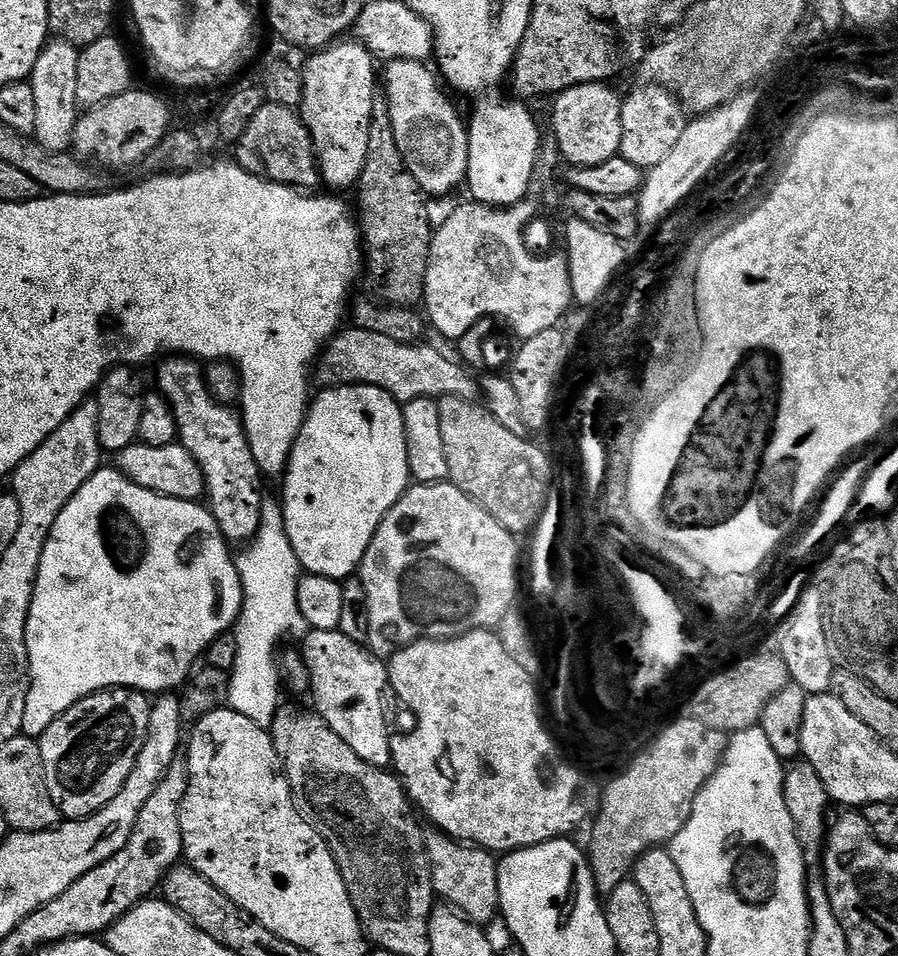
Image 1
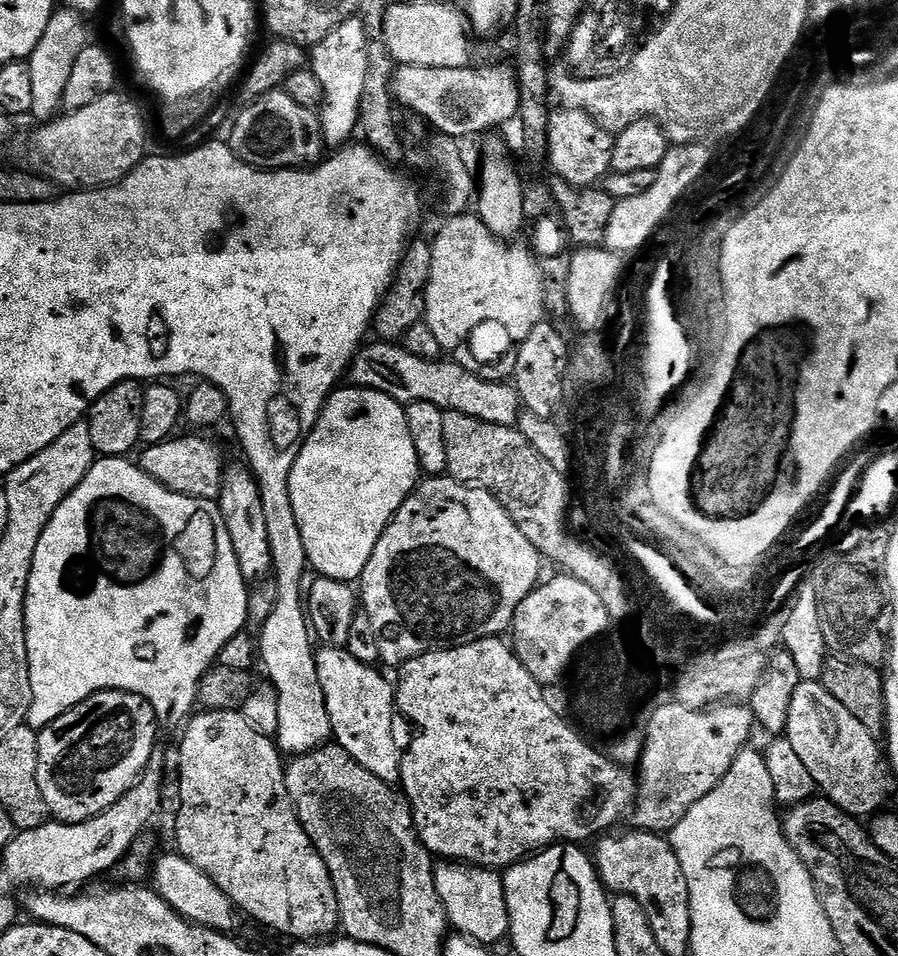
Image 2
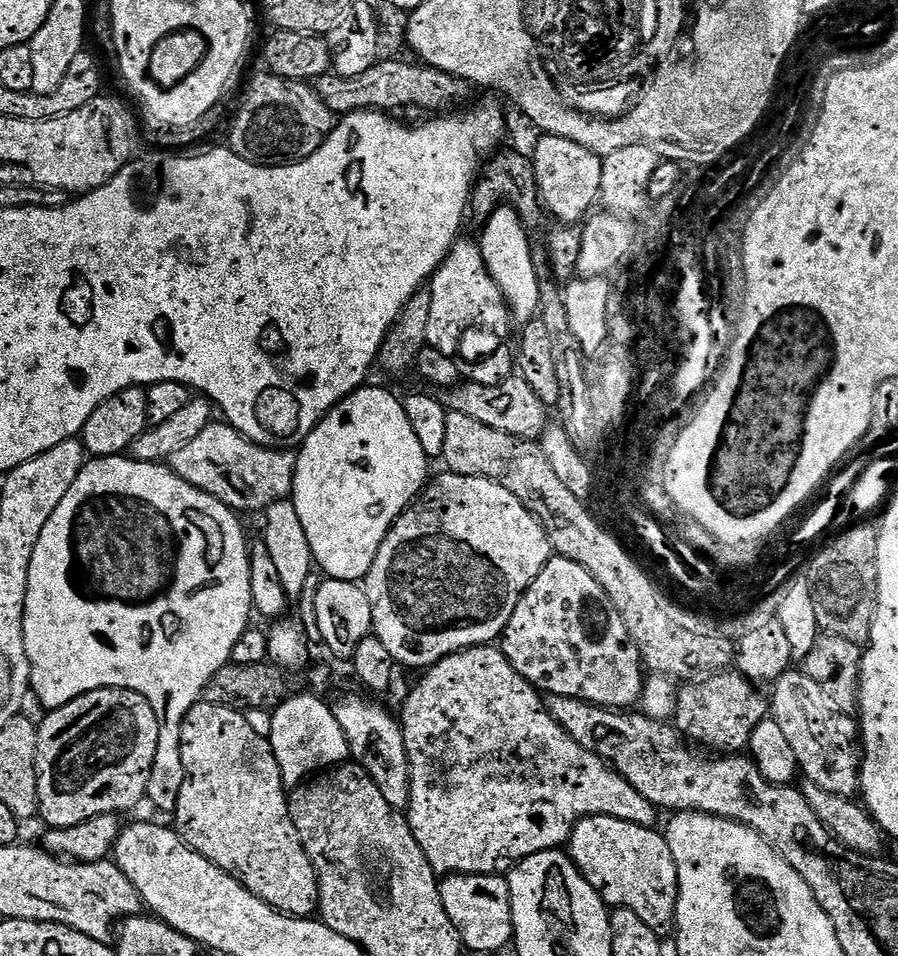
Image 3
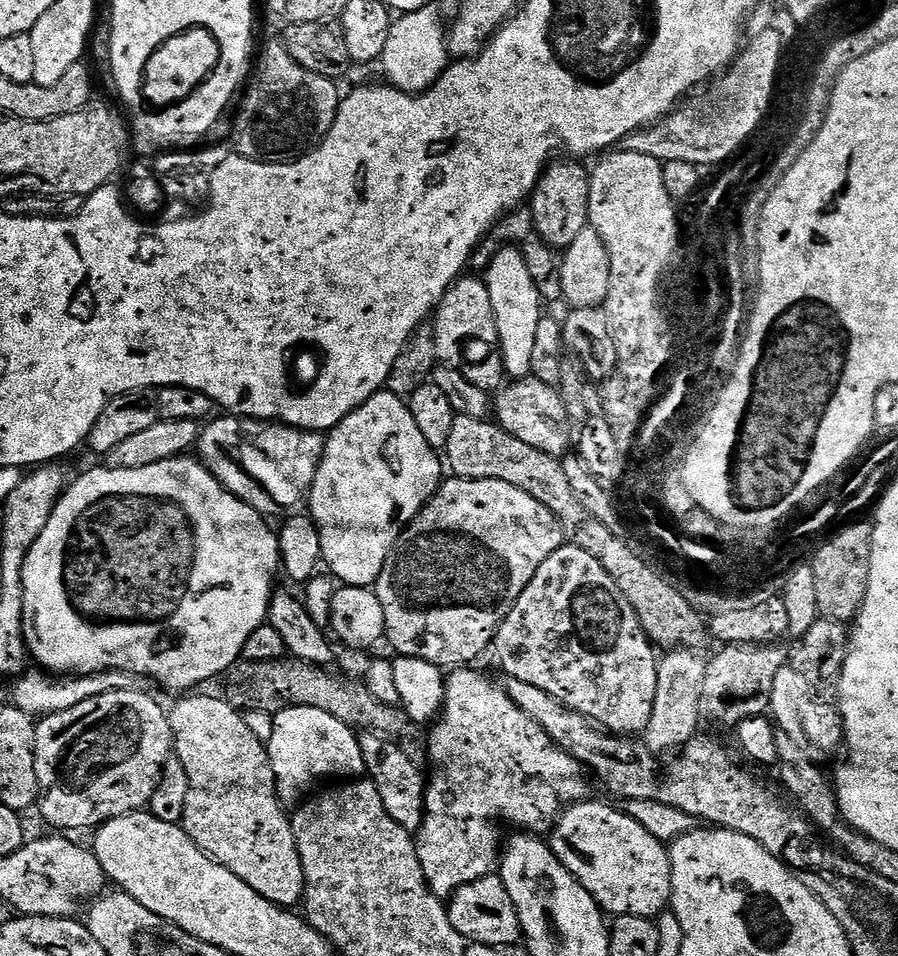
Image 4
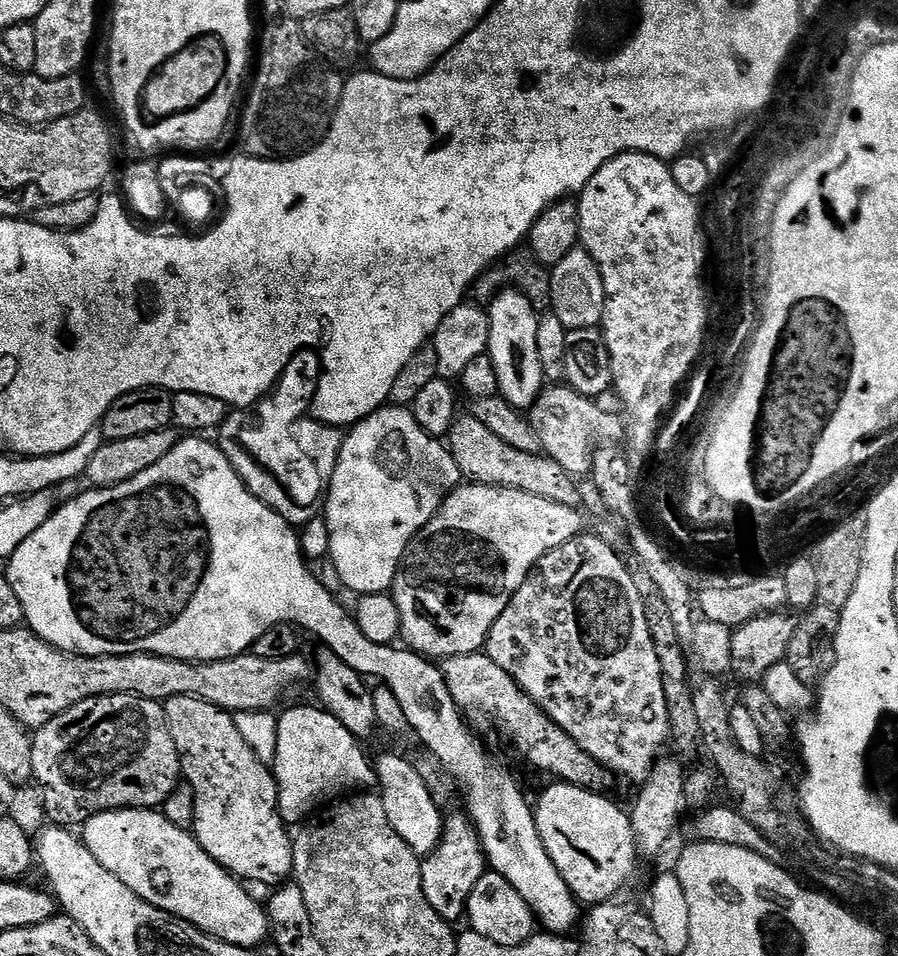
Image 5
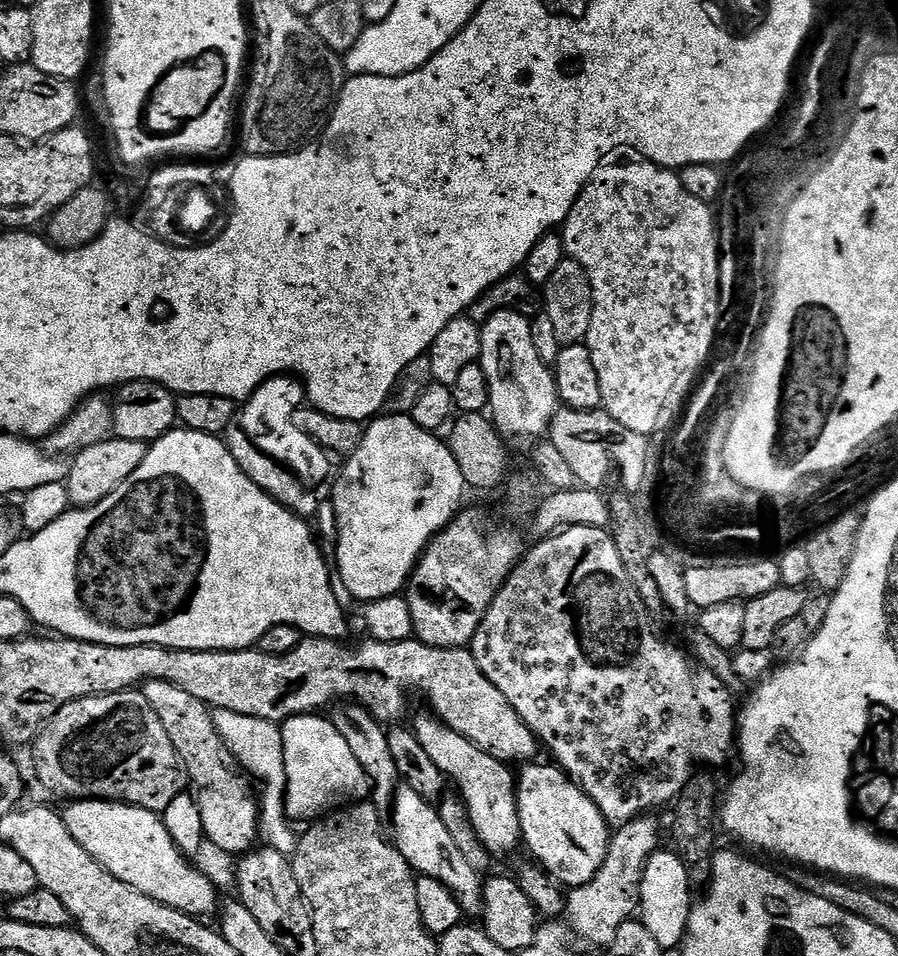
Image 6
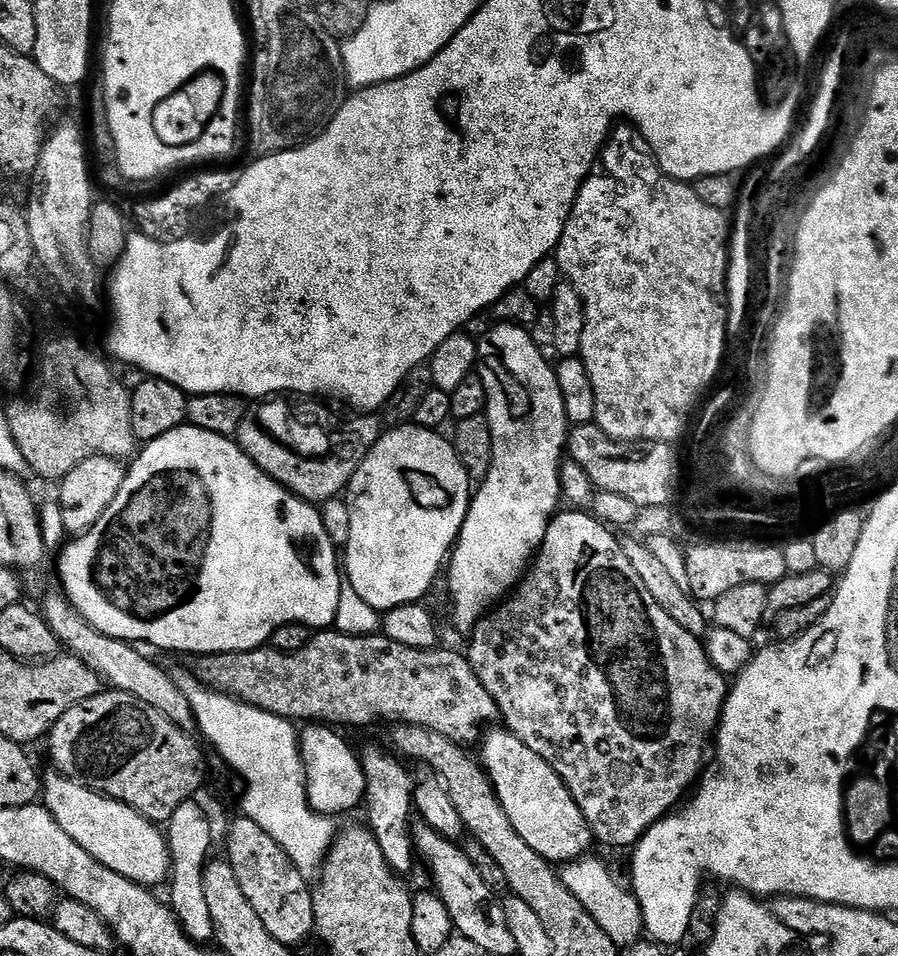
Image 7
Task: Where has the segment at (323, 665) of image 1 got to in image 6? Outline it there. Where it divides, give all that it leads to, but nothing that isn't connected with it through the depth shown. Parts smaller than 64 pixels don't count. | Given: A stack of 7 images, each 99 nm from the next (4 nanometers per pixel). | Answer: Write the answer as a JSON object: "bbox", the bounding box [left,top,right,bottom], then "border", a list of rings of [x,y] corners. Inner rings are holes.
{"bbox":[390,798,482,913],"border":[[[419,798],[411,799],[397,799],[391,809],[390,836],[394,841],[394,847],[413,873],[420,875],[421,872],[421,877],[434,880],[447,888],[452,893],[455,903],[459,904],[465,913],[479,913],[482,908],[481,873],[475,872],[470,862],[462,858],[437,811],[427,801]]]}

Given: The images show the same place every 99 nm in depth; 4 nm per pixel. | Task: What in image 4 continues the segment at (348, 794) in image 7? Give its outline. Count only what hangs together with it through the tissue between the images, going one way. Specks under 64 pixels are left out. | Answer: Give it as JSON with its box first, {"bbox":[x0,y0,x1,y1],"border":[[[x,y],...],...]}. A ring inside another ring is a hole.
{"bbox":[266,708,364,805],"border":[[[290,708],[273,715],[272,720],[273,736],[266,747],[276,775],[276,797],[281,804],[299,805],[317,787],[315,784],[327,776],[356,778],[364,772],[364,759],[357,733],[338,718],[320,709]]]}

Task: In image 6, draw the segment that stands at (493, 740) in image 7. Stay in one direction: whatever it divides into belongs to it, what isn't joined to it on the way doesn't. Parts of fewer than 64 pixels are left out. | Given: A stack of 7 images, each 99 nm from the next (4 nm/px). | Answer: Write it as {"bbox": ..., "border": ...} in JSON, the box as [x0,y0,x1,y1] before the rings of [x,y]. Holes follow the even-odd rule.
{"bbox":[516,763,610,890],"border":[[[525,763],[519,769],[521,772],[518,772],[516,805],[523,843],[528,843],[533,856],[531,859],[557,885],[568,890],[580,888],[583,884],[589,884],[606,862],[610,825],[598,810],[598,806],[563,768],[551,763],[538,763]]]}

